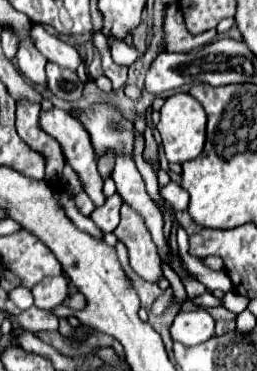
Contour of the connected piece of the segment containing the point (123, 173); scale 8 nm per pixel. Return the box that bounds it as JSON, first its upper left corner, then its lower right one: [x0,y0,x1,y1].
[113,155,171,265]

